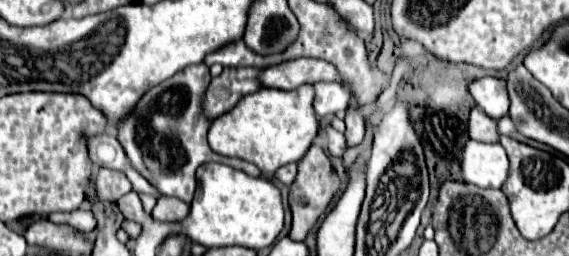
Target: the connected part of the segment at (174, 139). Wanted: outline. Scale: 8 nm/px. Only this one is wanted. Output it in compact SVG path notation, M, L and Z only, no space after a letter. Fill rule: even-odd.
M192 64L172 78L150 88L134 106L134 110L118 122L118 142L122 144L130 164L164 196L174 196L186 204L192 202L196 192L196 170L206 162L220 162L260 176L260 170L240 158L216 154L206 140L212 120L204 114L202 100L212 76L206 64Z

